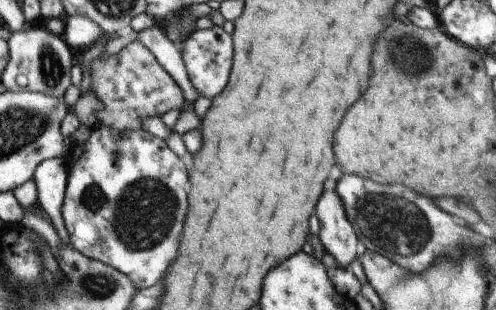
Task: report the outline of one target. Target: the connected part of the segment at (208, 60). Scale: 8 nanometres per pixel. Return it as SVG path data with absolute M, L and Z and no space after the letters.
M213 26L208 30L195 30L182 45L182 49L187 73L198 93L204 97L220 95L226 89L228 79L232 75L230 71L232 71L232 59L234 59L232 37L226 33L226 29Z

